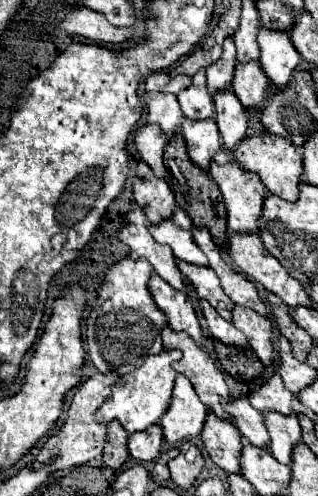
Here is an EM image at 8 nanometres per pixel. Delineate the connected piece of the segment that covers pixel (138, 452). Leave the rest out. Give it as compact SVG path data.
M152 424L152 428L146 428L144 432L130 434L128 450L134 460L148 462L158 458L162 442L164 442L164 436L160 436L160 424Z

